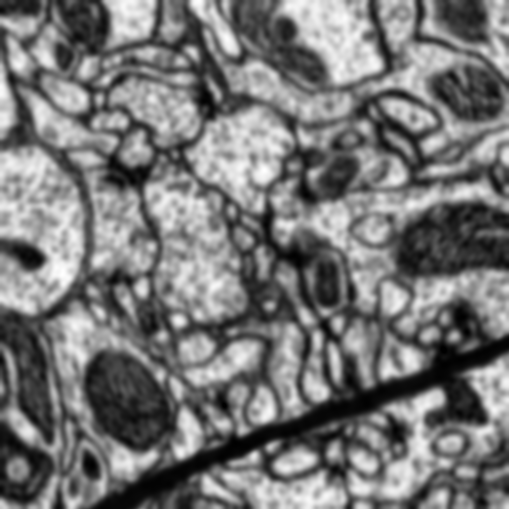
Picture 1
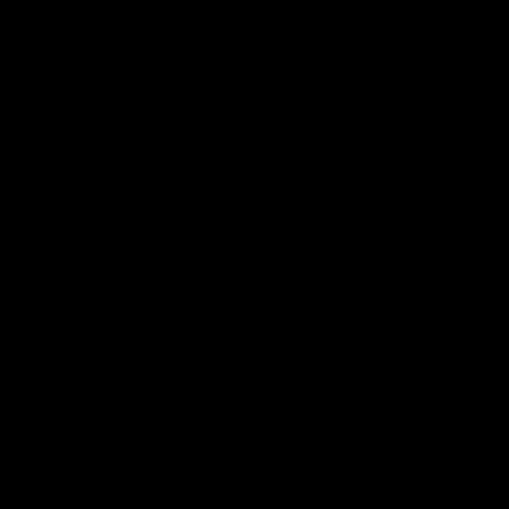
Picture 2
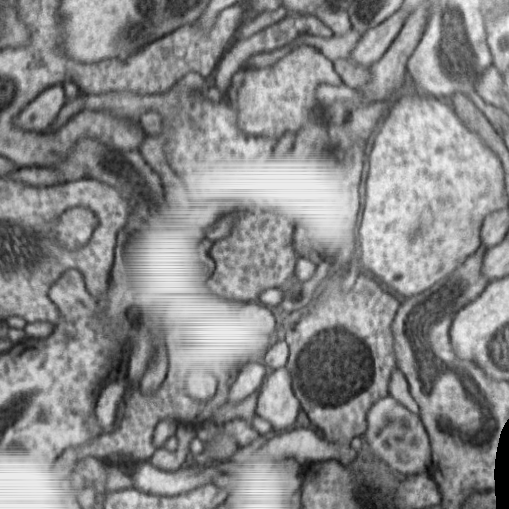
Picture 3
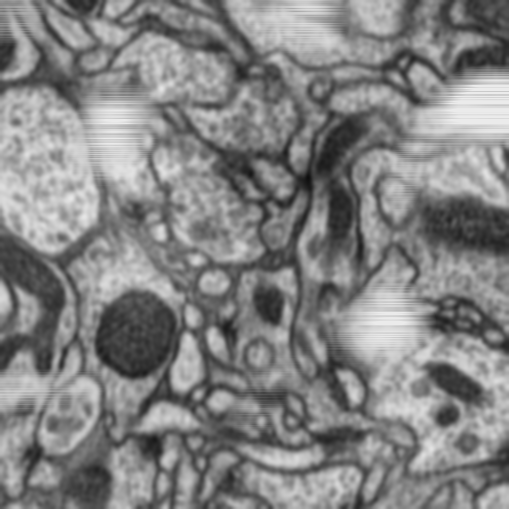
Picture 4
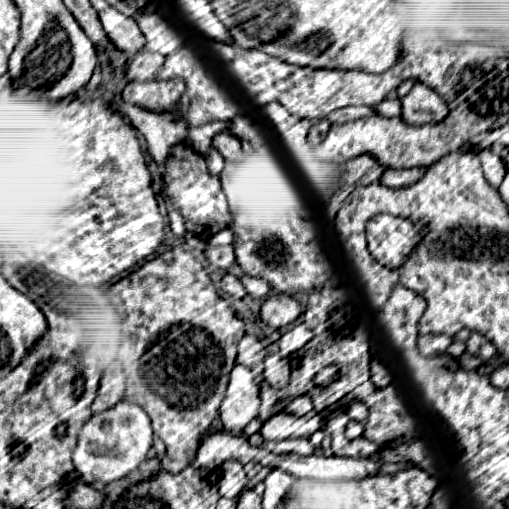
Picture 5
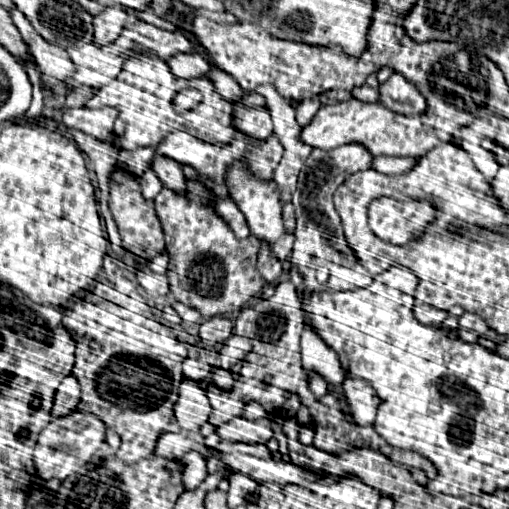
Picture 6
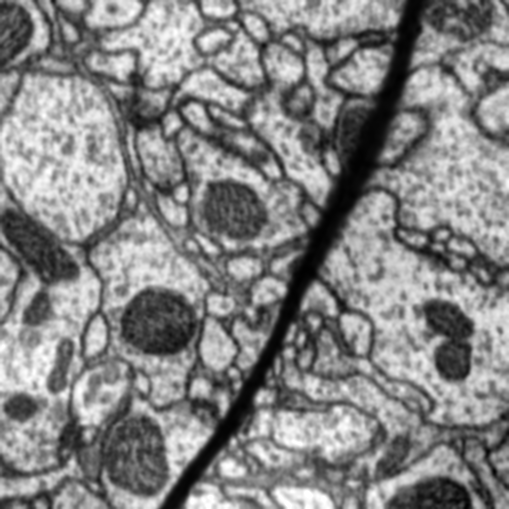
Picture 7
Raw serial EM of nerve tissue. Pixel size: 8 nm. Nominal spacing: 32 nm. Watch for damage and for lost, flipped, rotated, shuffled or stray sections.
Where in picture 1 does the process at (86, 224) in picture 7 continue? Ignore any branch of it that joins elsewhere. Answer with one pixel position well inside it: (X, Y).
(18, 218)

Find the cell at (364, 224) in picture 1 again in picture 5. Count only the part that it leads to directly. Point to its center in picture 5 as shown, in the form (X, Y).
(393, 239)

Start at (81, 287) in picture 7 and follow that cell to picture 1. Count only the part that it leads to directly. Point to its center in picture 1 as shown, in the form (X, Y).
(20, 469)

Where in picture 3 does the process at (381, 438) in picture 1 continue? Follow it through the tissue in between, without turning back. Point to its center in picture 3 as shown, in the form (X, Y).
(92, 472)

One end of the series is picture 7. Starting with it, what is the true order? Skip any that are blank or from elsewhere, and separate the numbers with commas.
7, 6, 5, 4, 3, 1

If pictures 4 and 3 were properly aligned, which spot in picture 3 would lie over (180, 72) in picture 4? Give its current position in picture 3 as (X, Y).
(279, 94)

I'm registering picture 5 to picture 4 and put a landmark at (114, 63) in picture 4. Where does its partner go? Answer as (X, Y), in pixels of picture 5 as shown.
(168, 68)

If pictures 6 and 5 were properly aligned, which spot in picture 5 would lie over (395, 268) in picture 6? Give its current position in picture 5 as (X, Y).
(400, 296)

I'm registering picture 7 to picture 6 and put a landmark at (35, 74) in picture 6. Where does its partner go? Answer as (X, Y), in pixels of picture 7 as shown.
(54, 13)

